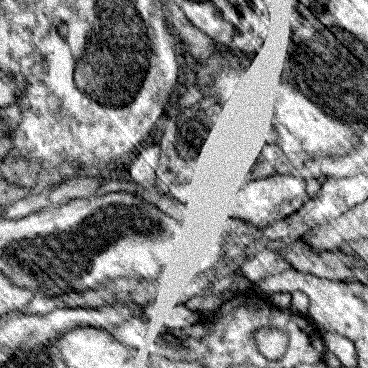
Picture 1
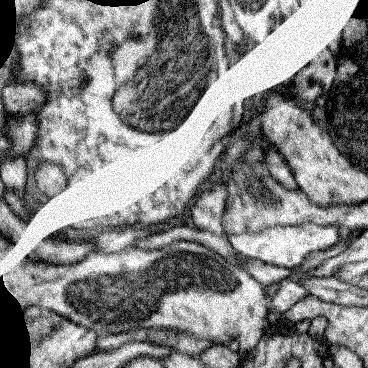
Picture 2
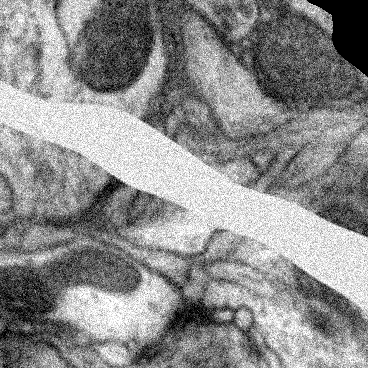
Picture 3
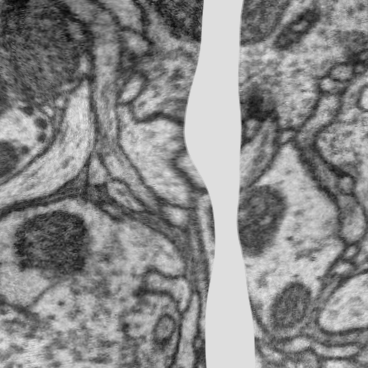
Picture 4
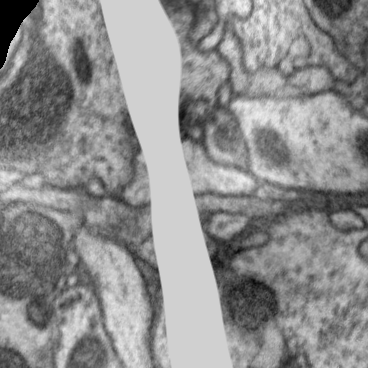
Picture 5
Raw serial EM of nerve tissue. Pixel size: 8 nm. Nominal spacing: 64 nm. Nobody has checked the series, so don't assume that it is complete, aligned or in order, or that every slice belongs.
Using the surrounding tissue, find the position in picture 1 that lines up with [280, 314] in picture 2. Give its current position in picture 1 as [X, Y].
[250, 281]

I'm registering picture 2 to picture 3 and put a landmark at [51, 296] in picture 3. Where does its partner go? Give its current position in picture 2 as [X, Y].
[146, 304]

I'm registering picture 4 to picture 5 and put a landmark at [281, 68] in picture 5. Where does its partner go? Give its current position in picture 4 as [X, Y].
[344, 179]

